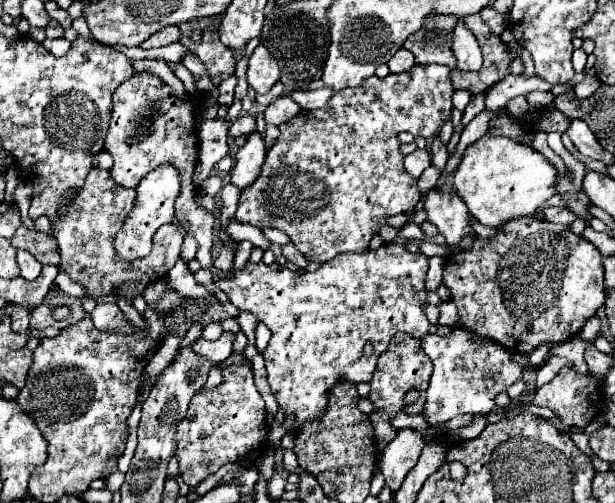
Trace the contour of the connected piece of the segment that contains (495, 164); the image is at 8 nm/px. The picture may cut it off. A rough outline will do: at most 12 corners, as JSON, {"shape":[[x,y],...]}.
{"shape":[[507,137],[471,143],[453,185],[487,227],[535,215],[557,169]]}

